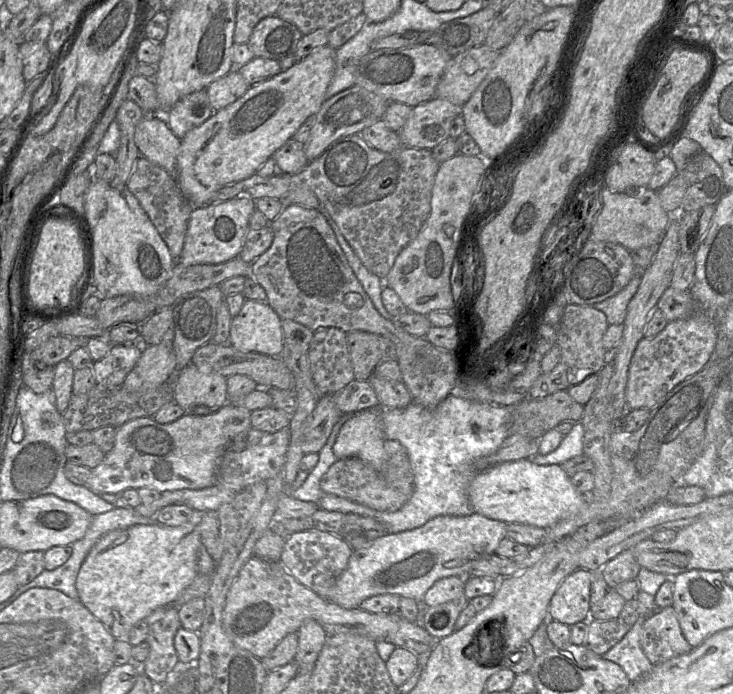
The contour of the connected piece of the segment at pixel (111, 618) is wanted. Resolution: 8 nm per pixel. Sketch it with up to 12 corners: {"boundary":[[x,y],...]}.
{"boundary":[[196,524],[104,534],[79,601],[124,639],[197,575]]}

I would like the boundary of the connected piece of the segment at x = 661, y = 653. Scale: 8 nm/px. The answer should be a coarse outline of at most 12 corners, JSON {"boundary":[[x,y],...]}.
{"boundary":[[672,605],[645,619],[640,643],[653,666],[692,649]]}

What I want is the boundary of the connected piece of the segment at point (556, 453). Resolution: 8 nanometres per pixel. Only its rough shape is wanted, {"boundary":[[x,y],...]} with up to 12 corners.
{"boundary":[[575,422],[552,452],[536,454],[538,465],[558,464],[583,453],[584,427]]}

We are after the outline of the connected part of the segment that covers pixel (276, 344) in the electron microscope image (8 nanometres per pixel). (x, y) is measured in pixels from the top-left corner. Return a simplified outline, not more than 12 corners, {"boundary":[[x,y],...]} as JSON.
{"boundary":[[245,300],[228,343],[280,357],[282,319],[268,302]]}

